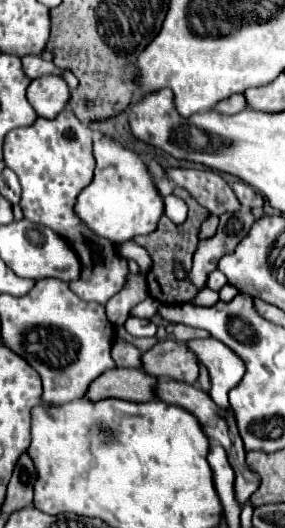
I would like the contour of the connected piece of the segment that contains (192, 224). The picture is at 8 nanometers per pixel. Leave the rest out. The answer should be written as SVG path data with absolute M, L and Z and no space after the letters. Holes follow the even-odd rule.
M176 187L174 195L182 197L186 201L186 205L188 205L188 219L182 225L172 225L168 221L168 227L158 227L154 233L150 233L146 237L140 237L140 247L144 247L150 253L150 259L152 259L152 267L150 267L150 277L152 279L146 279L148 293L150 293L152 299L156 299L162 305L182 305L182 303L190 303L196 297L198 291L194 291L194 285L188 285L188 279L186 281L174 281L172 265L174 265L174 261L180 261L186 271L190 269L190 261L192 261L192 255L196 251L196 245L198 245L196 233L200 229L200 223L210 217L210 211L202 209L202 205L198 205L186 193L186 189ZM190 237L192 237L192 243L190 243Z

